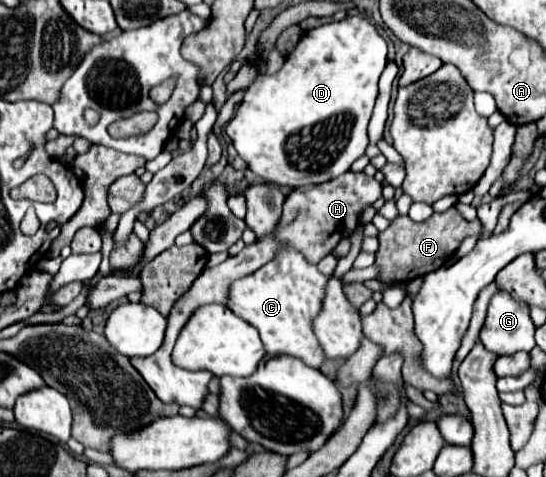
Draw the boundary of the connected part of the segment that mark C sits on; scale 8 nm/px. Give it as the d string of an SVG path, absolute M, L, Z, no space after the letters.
M279 246L271 262L251 276L233 282L227 306L259 330L267 354L289 354L301 358L311 368L321 368L325 356L311 324L323 308L327 280L329 276L321 274L317 264L311 264L301 252Z

